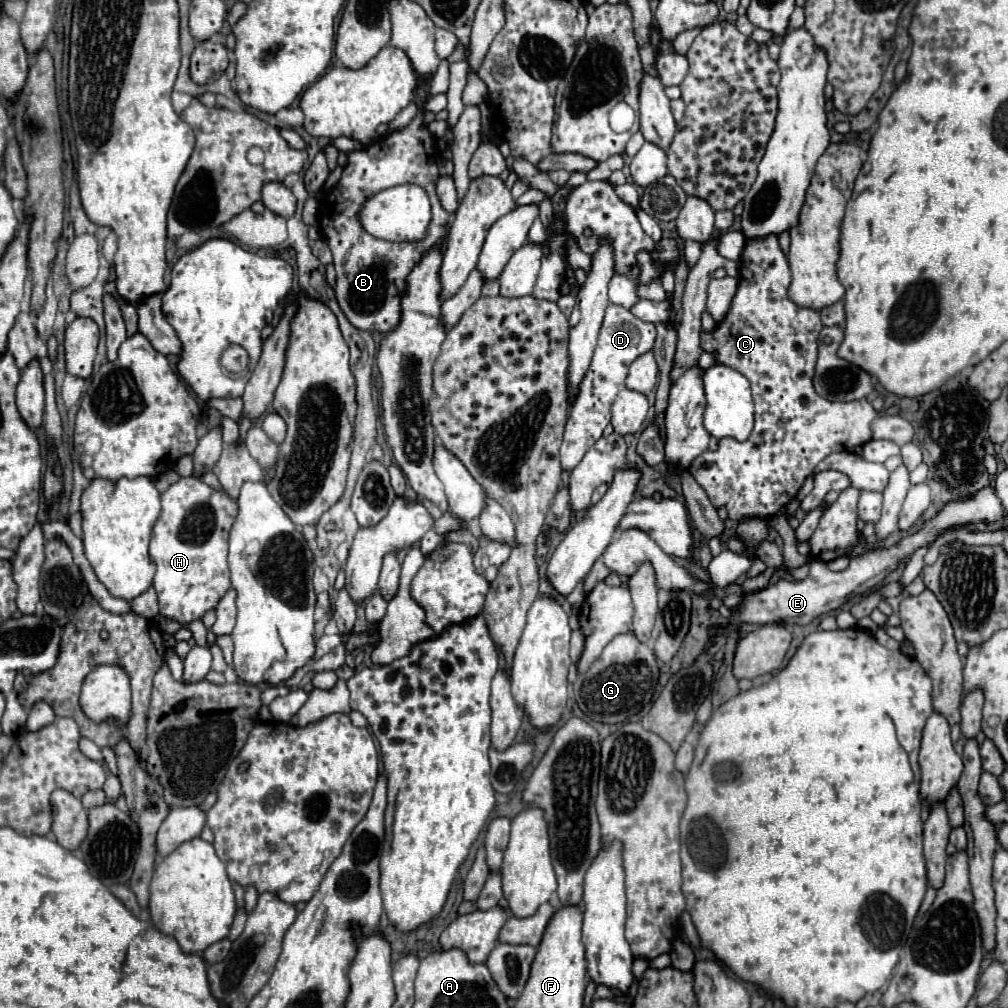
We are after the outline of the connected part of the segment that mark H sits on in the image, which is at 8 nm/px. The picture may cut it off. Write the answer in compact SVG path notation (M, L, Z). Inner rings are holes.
M190 475L180 477L162 493L162 513L152 529L150 539L150 557L156 563L154 589L158 593L160 613L178 623L190 623L202 619L206 611L216 609L218 601L230 589L230 573L228 573L228 531L238 515L238 503L224 489L214 489L206 485L202 479Z

